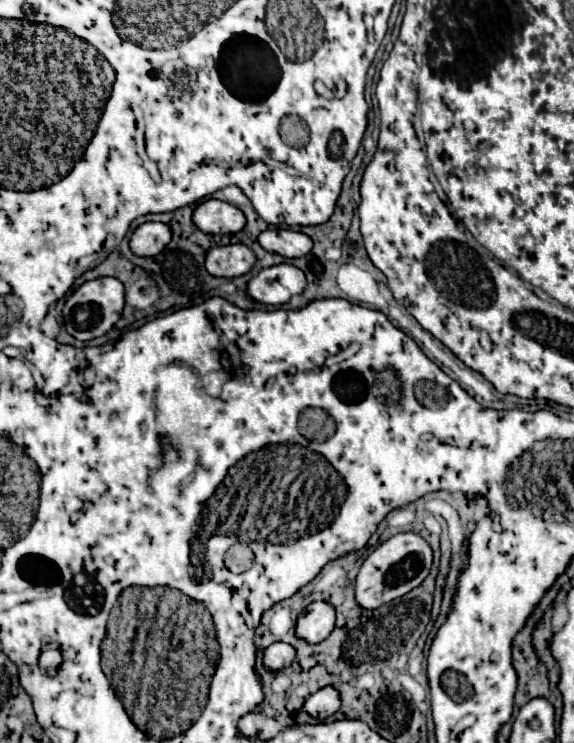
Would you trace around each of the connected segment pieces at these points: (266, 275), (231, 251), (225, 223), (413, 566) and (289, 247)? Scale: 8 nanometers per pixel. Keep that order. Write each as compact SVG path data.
M280 263L262 269L256 277L248 281L248 297L266 305L288 303L290 297L302 293L306 287L304 273L288 263Z
M246 245L214 247L206 253L206 271L214 277L240 277L254 265L254 253Z
M208 199L200 203L192 213L192 221L198 229L210 235L238 233L246 223L244 213L238 207L218 199Z
M398 533L388 541L380 543L362 563L356 577L356 601L362 609L378 609L378 605L390 603L396 597L406 595L410 589L418 587L428 575L432 565L430 545L416 533Z
M266 229L258 235L258 243L266 251L278 253L286 259L304 257L312 249L312 241L308 235L290 229Z

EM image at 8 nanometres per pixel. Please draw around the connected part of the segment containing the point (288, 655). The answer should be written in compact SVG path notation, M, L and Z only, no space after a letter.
M272 643L266 651L264 651L264 667L270 673L278 673L282 669L286 669L294 659L294 649L288 643Z

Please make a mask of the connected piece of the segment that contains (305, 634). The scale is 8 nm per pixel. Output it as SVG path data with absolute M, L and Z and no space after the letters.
M316 601L310 603L298 617L296 623L296 637L314 645L318 641L324 641L332 629L334 629L334 607L324 603L324 601Z

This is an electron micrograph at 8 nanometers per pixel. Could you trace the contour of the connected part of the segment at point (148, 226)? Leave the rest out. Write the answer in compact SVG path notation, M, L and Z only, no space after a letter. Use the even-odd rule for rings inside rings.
M144 223L130 237L130 249L138 257L158 255L170 243L170 227L166 223Z

